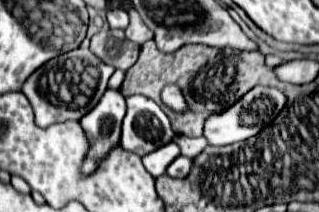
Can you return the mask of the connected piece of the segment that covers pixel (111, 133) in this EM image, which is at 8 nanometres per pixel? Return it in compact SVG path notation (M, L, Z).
M107 89L101 101L81 117L87 137L91 137L89 159L83 165L85 173L91 173L97 165L97 159L105 157L109 149L119 145L121 121L125 117L125 97L117 89Z

